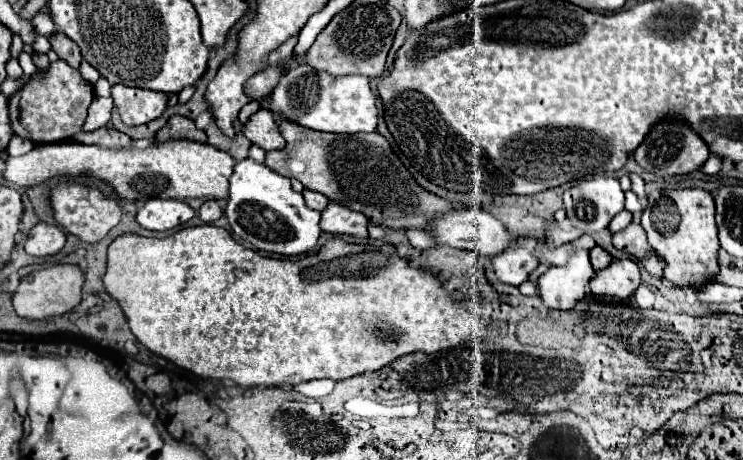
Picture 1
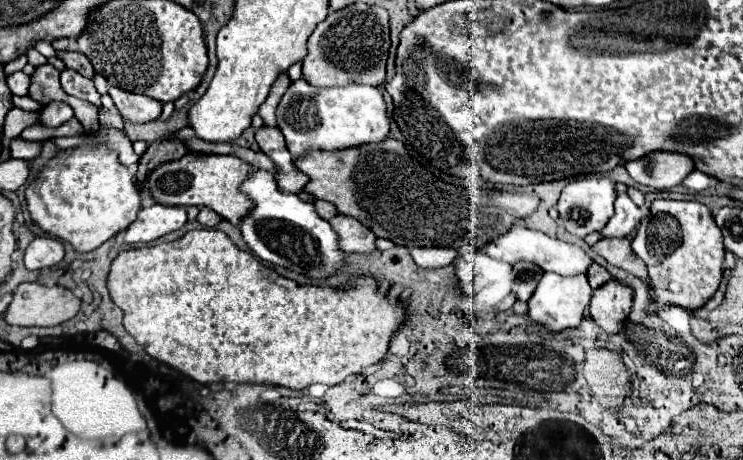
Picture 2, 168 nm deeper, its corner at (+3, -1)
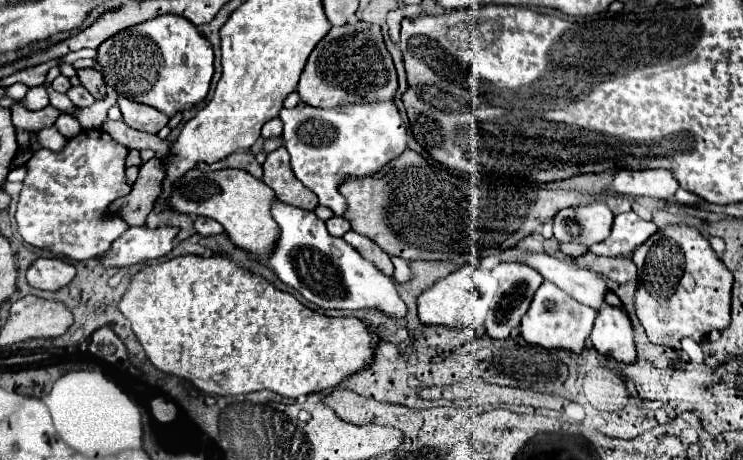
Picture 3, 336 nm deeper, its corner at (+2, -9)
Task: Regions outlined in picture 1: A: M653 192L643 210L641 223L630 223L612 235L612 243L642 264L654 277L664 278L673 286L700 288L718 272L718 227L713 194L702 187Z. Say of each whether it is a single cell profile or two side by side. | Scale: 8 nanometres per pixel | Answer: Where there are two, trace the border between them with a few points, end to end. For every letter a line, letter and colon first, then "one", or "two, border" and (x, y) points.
A: two, border (640, 223), (648, 244), (665, 264), (662, 277)

